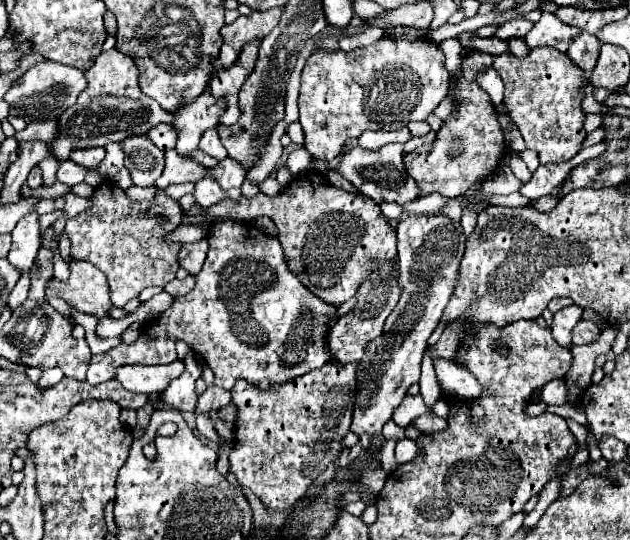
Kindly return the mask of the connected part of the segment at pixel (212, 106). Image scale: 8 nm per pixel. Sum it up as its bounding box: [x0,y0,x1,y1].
[173,89,225,157]

